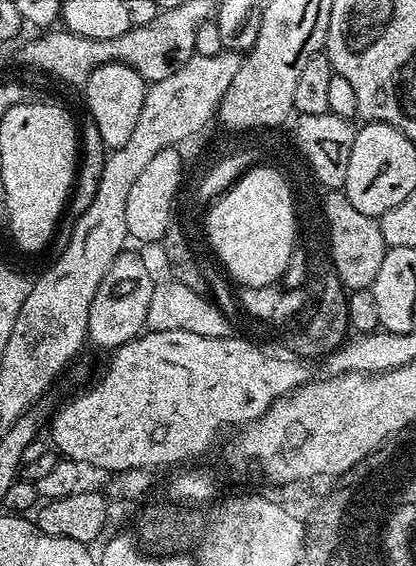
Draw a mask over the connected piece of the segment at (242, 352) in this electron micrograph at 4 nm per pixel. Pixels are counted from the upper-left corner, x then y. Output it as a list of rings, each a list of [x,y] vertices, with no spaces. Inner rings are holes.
[[[165,326],[160,330],[146,331],[144,334],[136,336],[131,342],[127,342],[123,347],[116,349],[109,360],[109,365],[105,368],[101,380],[94,382],[90,388],[85,388],[74,400],[69,400],[53,416],[53,444],[52,447],[64,459],[71,460],[75,464],[93,468],[102,468],[105,474],[116,474],[126,472],[132,468],[147,468],[158,470],[165,468],[168,464],[181,464],[184,460],[193,460],[196,456],[201,456],[213,444],[213,439],[220,434],[224,428],[240,429],[249,424],[252,420],[258,420],[269,407],[279,398],[289,395],[300,388],[303,384],[308,384],[311,379],[309,373],[310,365],[297,358],[280,360],[277,356],[265,356],[258,354],[257,348],[249,340],[240,340],[236,334],[228,336],[204,336],[203,334],[191,334],[187,330],[176,326]]]

